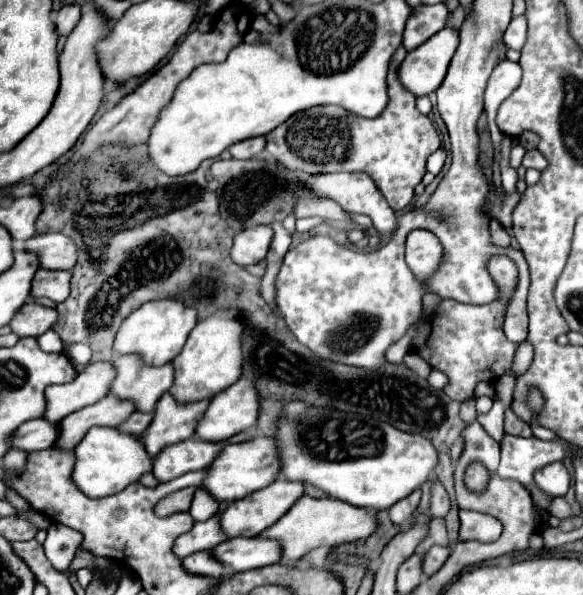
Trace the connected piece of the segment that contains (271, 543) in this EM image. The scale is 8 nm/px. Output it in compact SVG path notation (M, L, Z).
M231 538L225 540L225 544L217 544L217 548L211 548L213 556L221 560L221 564L231 566L235 572L245 572L261 566L269 566L281 560L281 550L275 540L265 538Z

